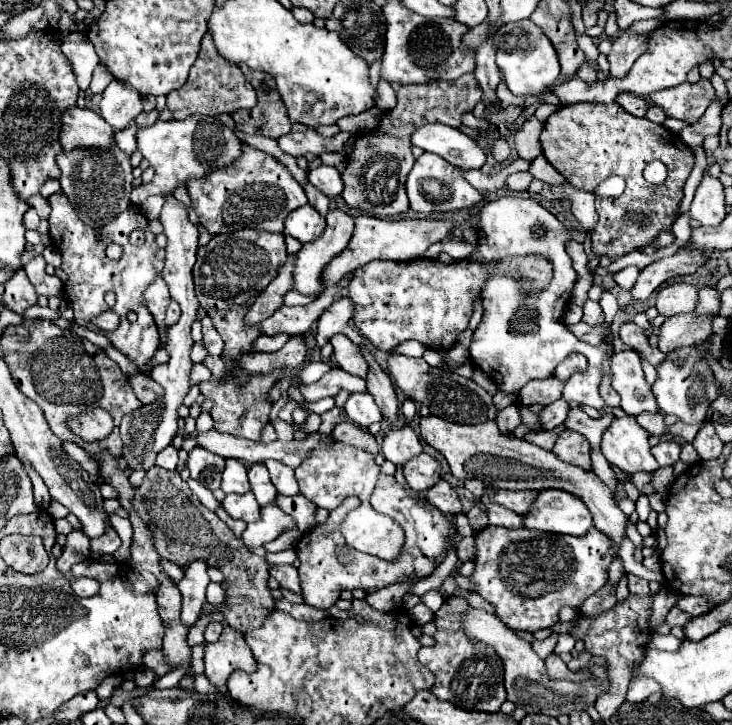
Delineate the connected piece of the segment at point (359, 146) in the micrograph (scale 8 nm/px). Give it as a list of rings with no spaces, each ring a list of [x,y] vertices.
[[[466,73],[450,83],[424,83],[424,85],[401,86],[391,83],[398,103],[394,109],[386,111],[376,129],[368,133],[356,135],[354,147],[348,155],[346,169],[342,173],[344,181],[344,201],[352,209],[360,209],[370,217],[384,217],[384,215],[398,215],[408,209],[406,199],[406,177],[414,165],[412,157],[412,143],[410,135],[414,129],[426,123],[444,123],[460,127],[462,113],[472,111],[474,105],[482,99],[482,89],[474,77],[474,73]]]

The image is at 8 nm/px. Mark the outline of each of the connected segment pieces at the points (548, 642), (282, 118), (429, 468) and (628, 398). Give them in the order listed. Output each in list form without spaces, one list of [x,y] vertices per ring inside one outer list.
[[[552,633],[548,639],[533,641],[532,647],[542,659],[546,659],[551,653],[553,653],[557,643],[555,638],[558,638],[555,634],[556,633]]]
[[[240,65],[240,69],[256,89],[258,105],[254,109],[242,109],[232,115],[232,119],[236,121],[236,129],[248,135],[264,135],[272,139],[288,135],[292,123],[286,115],[286,105],[278,95],[274,79],[268,73],[252,71],[246,65]]]
[[[420,453],[404,463],[404,477],[414,491],[424,493],[440,479],[440,461],[428,453]]]
[[[622,351],[612,355],[612,387],[622,397],[622,409],[628,415],[638,415],[642,412],[657,413],[654,393],[644,379],[642,363],[636,351]]]

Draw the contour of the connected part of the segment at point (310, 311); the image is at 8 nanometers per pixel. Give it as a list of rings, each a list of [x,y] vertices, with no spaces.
[[[352,271],[350,275],[346,275],[346,277],[342,277],[342,279],[338,281],[338,285],[326,287],[326,289],[316,297],[316,301],[312,301],[312,303],[306,305],[306,307],[286,307],[286,305],[284,305],[284,307],[278,309],[274,315],[270,315],[266,321],[260,323],[260,331],[262,331],[264,335],[278,335],[278,333],[286,333],[286,335],[290,335],[290,337],[294,337],[294,335],[304,335],[304,333],[312,327],[312,323],[324,313],[324,309],[332,305],[334,295],[336,295],[338,291],[342,291],[342,289],[348,287],[350,277],[354,277],[354,271]]]

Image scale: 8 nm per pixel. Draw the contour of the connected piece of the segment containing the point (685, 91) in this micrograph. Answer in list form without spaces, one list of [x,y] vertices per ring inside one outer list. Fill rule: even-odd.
[[[700,79],[698,83],[680,83],[672,89],[662,89],[650,95],[654,105],[660,105],[666,117],[680,119],[688,125],[694,125],[714,99],[714,87],[708,79]]]

